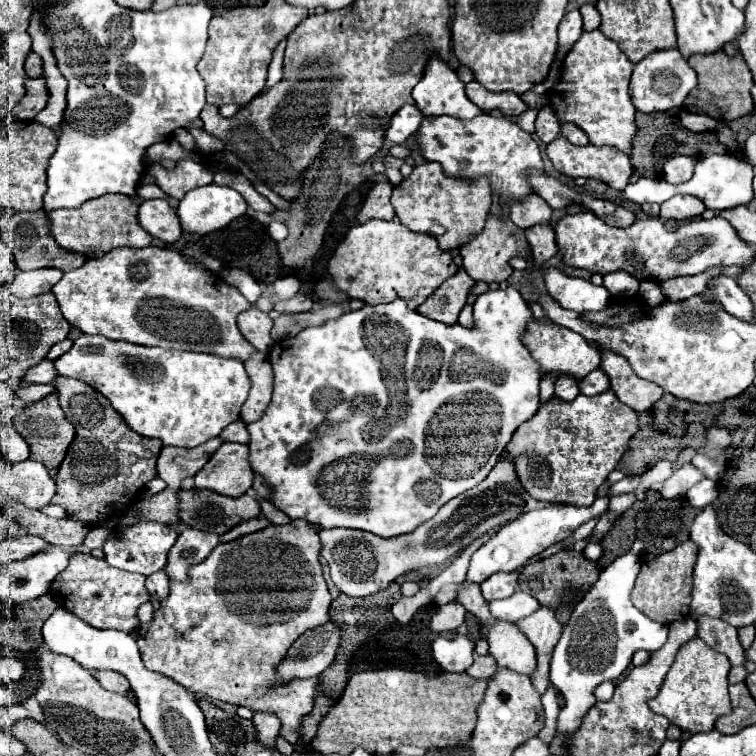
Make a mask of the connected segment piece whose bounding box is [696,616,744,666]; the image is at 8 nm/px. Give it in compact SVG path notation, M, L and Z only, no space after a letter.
M696 618L698 624L698 638L702 638L708 646L728 656L732 666L744 664L744 648L738 640L738 630L734 626L728 626L724 620L718 618Z

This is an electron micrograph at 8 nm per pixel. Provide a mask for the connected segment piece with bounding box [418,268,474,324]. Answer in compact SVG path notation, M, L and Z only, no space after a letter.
M460 268L422 306L418 306L418 312L444 324L456 324L458 314L464 308L466 296L472 286L474 280L466 274L464 268Z

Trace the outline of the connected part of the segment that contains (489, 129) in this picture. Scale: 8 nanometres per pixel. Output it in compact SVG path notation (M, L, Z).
M486 112L472 120L460 120L452 116L424 120L418 130L418 146L422 150L422 156L430 162L442 164L448 176L470 180L488 176L492 190L498 192L500 198L524 198L532 194L534 190L526 180L526 170L544 170L540 148L532 136L506 116L496 118Z

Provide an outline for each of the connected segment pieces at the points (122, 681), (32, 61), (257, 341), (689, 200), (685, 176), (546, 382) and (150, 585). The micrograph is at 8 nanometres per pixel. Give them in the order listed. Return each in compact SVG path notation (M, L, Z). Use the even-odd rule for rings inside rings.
M92 672L92 674L110 692L118 692L122 696L126 696L130 692L128 680L122 674L118 674L118 672Z
M30 52L28 58L26 58L26 66L24 66L24 70L26 70L26 74L28 74L30 78L38 78L38 76L42 76L42 58L40 58L38 54Z
M252 306L250 310L242 312L238 316L238 328L242 332L242 336L260 352L268 354L270 346L272 346L272 338L270 338L270 330L272 330L272 320L268 314L264 314L262 310L258 310L256 306Z
M676 194L662 204L660 218L662 220L670 220L670 218L672 220L686 220L686 218L700 216L704 210L706 210L706 206L700 198L686 196L686 194Z
M674 156L664 164L664 178L670 184L682 184L688 182L694 174L696 158L692 156Z
M546 374L540 382L540 402L548 402L554 396L554 382L558 374Z
M160 570L160 572L154 572L152 576L148 576L148 578L146 578L146 590L148 590L148 594L152 596L152 600L162 602L162 600L168 596L168 590L170 590L166 572Z

